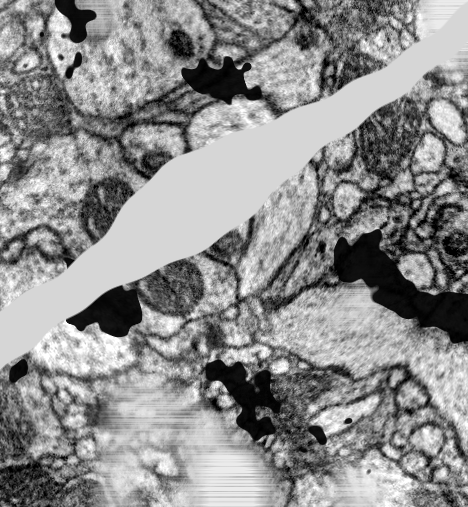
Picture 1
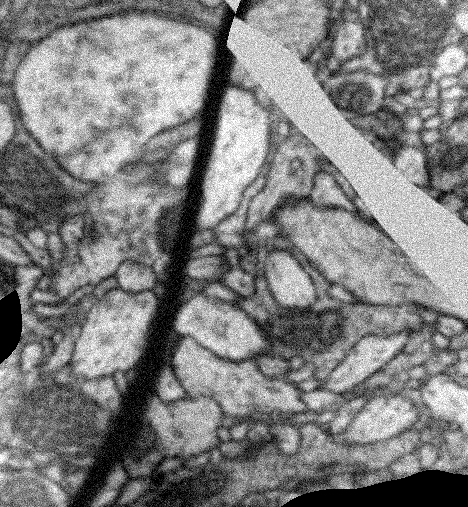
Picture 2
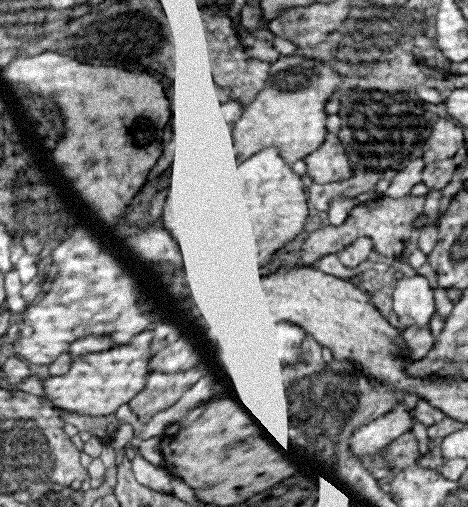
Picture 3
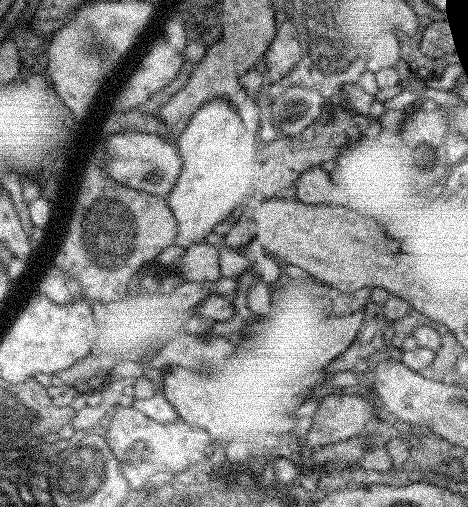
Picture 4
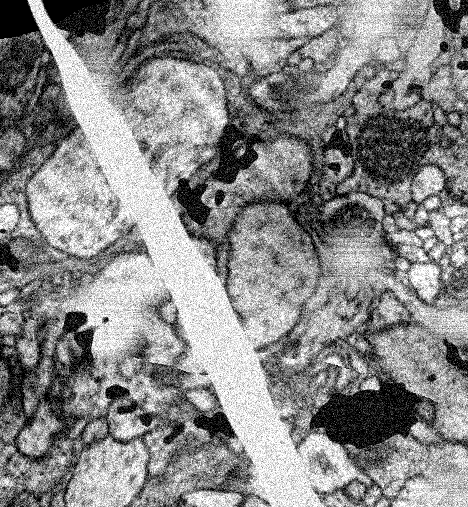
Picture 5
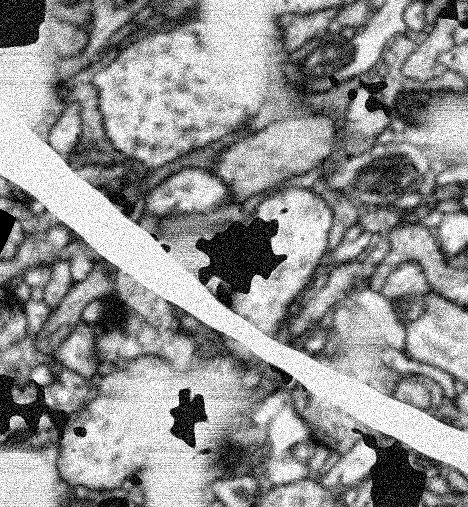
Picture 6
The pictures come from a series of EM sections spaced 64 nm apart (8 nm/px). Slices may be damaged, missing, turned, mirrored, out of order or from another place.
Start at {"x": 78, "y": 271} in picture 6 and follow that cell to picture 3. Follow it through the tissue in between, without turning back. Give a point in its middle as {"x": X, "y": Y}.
{"x": 27, "y": 267}

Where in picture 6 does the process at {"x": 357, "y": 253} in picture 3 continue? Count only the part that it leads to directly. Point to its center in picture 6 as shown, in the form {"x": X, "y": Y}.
{"x": 405, "y": 282}

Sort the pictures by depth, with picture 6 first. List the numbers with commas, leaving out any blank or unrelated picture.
6, 5, 2, 4, 1, 3

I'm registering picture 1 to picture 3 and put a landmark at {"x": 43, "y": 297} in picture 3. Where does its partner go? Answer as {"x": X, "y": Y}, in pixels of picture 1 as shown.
{"x": 15, "y": 179}

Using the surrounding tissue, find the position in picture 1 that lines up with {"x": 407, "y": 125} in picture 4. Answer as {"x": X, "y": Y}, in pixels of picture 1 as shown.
{"x": 442, "y": 221}

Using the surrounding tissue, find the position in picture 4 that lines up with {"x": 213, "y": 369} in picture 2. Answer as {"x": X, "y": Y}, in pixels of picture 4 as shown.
{"x": 202, "y": 394}

